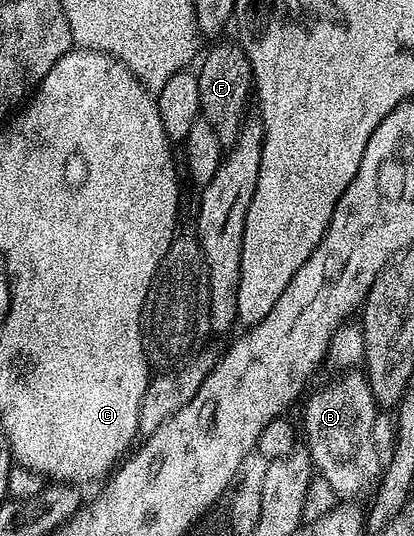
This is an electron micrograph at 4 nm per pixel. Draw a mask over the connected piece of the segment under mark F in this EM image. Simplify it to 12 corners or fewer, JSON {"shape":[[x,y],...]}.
{"shape":[[236,41],[213,46],[196,71],[200,113],[222,148],[235,144],[254,93]]}

